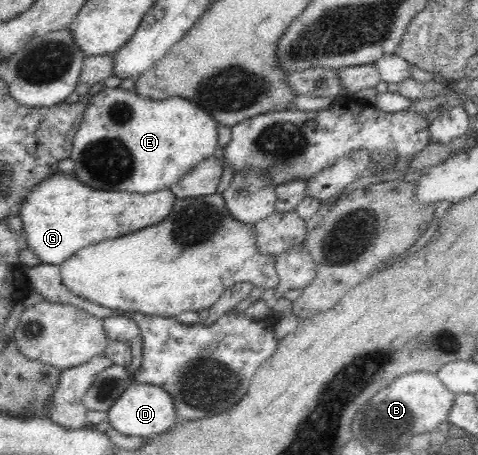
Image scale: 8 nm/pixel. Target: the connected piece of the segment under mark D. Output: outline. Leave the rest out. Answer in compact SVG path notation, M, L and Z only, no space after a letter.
M134 381L114 401L114 405L108 409L107 413L108 421L106 425L114 427L118 433L142 436L146 439L164 433L178 422L172 398L164 388Z

